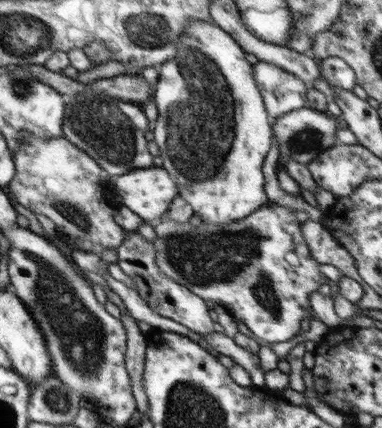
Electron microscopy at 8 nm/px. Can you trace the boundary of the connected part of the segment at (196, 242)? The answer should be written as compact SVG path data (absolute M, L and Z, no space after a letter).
M272 203L235 222L210 224L203 221L196 227L189 221L176 222L166 217L158 220L160 222L153 227L152 239L158 269L203 300L224 305L236 321L244 323L264 343L284 343L301 333L302 319L313 319L310 293L318 291L328 277L320 271L320 263L310 255L302 235L302 223L296 219L294 210Z

